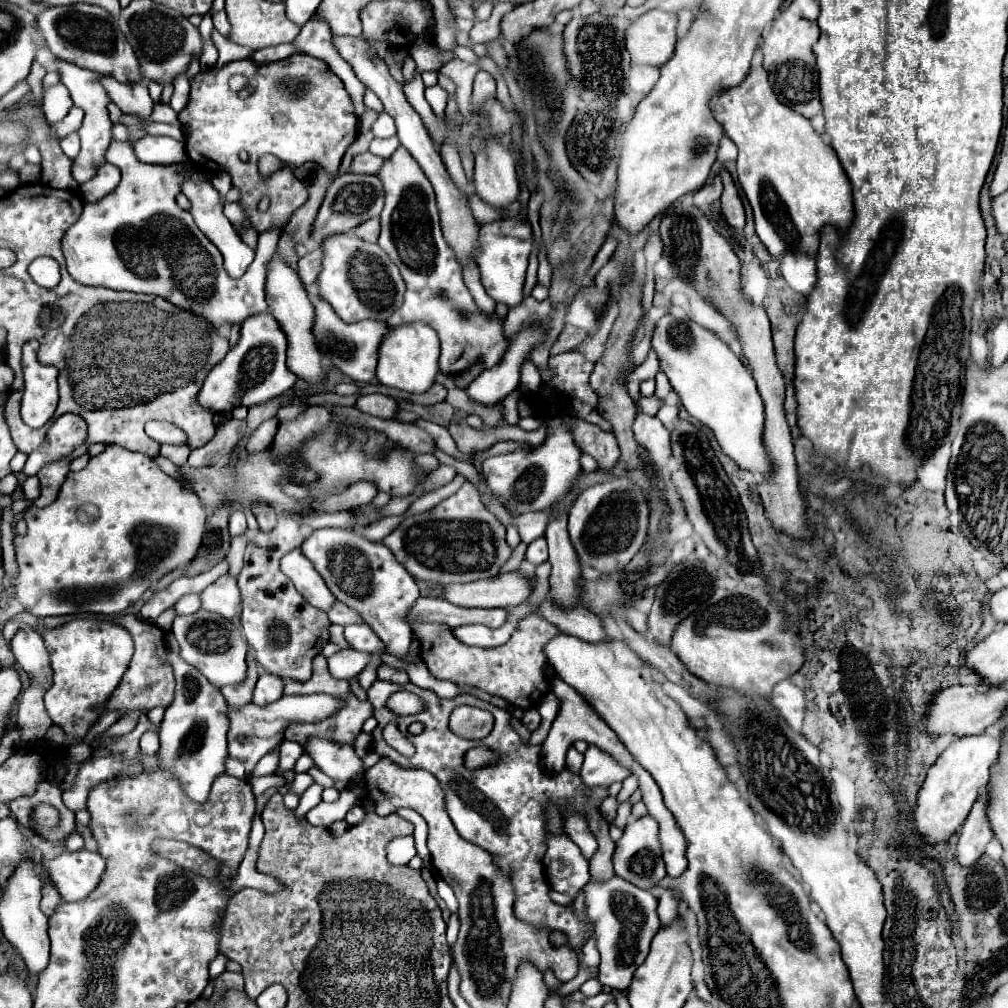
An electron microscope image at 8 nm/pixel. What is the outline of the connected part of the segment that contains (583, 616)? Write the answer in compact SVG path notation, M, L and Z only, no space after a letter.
M549 598L539 606L537 614L541 614L545 620L549 620L551 624L555 624L561 632L567 632L571 636L577 636L585 642L601 642L607 640L607 632L605 626L601 622L601 618L597 614L593 614L587 608L569 608L563 610L559 606L555 606Z

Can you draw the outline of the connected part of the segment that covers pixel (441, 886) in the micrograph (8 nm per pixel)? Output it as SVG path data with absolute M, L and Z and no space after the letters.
M441 877L437 878L437 891L440 898L443 899L444 902L446 903L448 910L451 913L457 912L458 911L457 898L454 895L451 886L449 886L449 884L447 884Z

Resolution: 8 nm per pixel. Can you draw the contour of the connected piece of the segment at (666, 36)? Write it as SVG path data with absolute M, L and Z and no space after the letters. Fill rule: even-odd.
M651 10L639 16L625 30L625 48L631 56L631 64L663 66L675 50L675 26L677 14L673 12Z

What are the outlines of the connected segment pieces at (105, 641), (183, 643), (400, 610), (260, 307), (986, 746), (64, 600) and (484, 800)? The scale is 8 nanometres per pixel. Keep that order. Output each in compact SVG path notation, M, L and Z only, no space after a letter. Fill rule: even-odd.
M89 618L89 620L71 620L71 622L67 622L59 628L47 630L43 638L45 638L47 652L49 652L51 668L53 668L53 686L45 694L47 714L51 716L53 724L61 726L67 734L77 736L77 738L85 738L89 728L97 720L95 708L107 700L107 696L117 688L117 684L121 682L121 676L129 668L129 662L131 662L131 656L133 656L131 634L119 624L113 626L111 622Z
M197 610L197 614L177 616L173 622L173 634L179 642L181 658L197 668L213 686L223 688L227 684L239 684L245 680L247 640L235 622L207 610Z
M343 528L315 530L303 542L301 550L313 562L333 596L359 612L363 622L367 622L387 644L389 654L409 660L407 652L411 644L411 626L407 622L407 614L419 598L419 588L413 576L395 560L391 550L381 542L369 542Z
M111 142L107 150L107 162L121 168L123 178L119 186L101 198L95 204L85 204L81 218L65 232L63 236L63 254L67 260L67 270L79 284L103 286L111 290L129 290L143 292L167 298L171 304L207 318L215 328L223 324L243 324L251 314L267 312L265 302L265 278L267 278L267 258L275 254L277 242L273 230L259 234L259 246L253 264L239 280L223 280L221 260L209 260L203 272L203 254L219 254L215 244L197 228L193 216L187 210L181 210L175 202L175 196L181 192L181 178L173 166L161 164L143 164L135 158L133 146L129 142Z
M991 734L959 738L951 742L947 750L937 758L937 762L929 768L925 782L917 792L917 806L913 812L915 828L927 844L947 842L951 834L955 834L961 828L979 792L989 782L991 764L999 756L999 746L1001 746L999 742L1001 736L991 736Z
M107 446L107 450L99 456L93 456L87 464L85 470L81 472L69 472L67 480L61 486L59 498L49 504L47 508L37 508L35 504L31 504L25 510L25 522L27 522L27 534L25 536L15 536L15 552L17 552L17 564L19 564L19 576L13 580L13 590L15 590L15 598L25 606L27 612L35 614L35 616L61 616L61 614L81 614L81 612L91 612L91 614L121 614L123 610L127 610L133 602L137 602L143 592L155 584L163 574L175 570L177 566L189 564L199 546L201 546L201 538L205 534L205 508L199 502L199 498L189 492L183 490L179 482L175 482L171 476L167 476L151 458L147 458L145 454L139 452L129 452L121 446Z
M375 680L375 684L367 692L371 704L375 706L375 720L377 728L373 730L373 752L377 752L381 758L389 758L397 766L403 768L423 768L431 772L437 780L441 790L445 792L445 810L449 818L453 820L457 832L487 850L495 864L505 870L515 886L515 916L533 924L533 926L547 926L549 930L561 930L569 938L569 946L577 948L583 944L583 924L573 914L571 906L559 906L549 900L549 884L543 874L543 856L547 850L547 830L545 830L545 816L543 810L547 808L547 802L555 798L555 804L559 806L561 814L565 804L573 804L577 812L585 816L585 804L601 804L607 796L607 788L595 788L589 796L583 792L583 782L577 774L563 770L561 774L543 774L541 766L541 748L539 746L525 746L521 744L519 734L511 726L511 714L503 708L497 708L489 702L483 702L475 696L461 694L455 698L439 698L431 690L423 690L415 684L407 686L393 686L393 682ZM397 690L413 690L413 694L421 696L429 708L415 716L399 716L393 710L387 708L387 696L391 696ZM469 704L483 710L489 710L495 718L495 728L487 738L481 740L465 740L459 738L449 730L449 714L453 708ZM387 722L395 722L401 730L401 734L415 746L415 756L405 758L397 750L393 750L381 736L381 730ZM411 722L423 722L425 730L419 736L413 736L407 732L407 726ZM485 746L499 754L499 764L485 766L481 770L465 770L463 756L467 750Z

